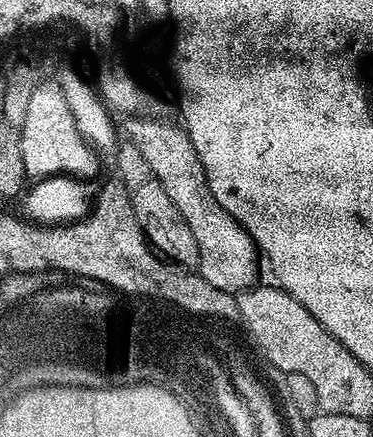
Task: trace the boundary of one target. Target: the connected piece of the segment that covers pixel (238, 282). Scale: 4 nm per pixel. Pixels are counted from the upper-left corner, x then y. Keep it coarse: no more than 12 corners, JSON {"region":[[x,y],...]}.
{"region":[[125,121],[192,229],[198,274],[235,295],[258,281],[257,244],[217,201],[185,128]]}

